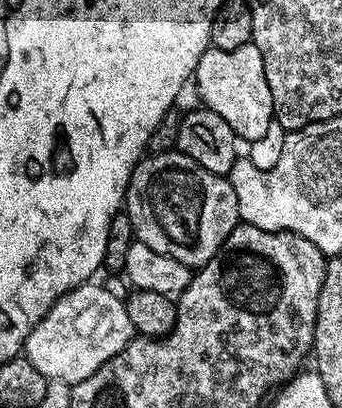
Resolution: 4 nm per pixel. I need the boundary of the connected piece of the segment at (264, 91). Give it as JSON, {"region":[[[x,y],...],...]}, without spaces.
{"region":[[[247,44],[231,50],[208,49],[204,56],[200,56],[192,82],[198,85],[201,105],[216,112],[216,116],[220,116],[220,120],[224,120],[224,124],[228,124],[228,128],[232,128],[234,135],[243,143],[260,140],[260,136],[268,132],[268,124],[274,121],[274,101],[268,88],[268,76],[264,76],[260,48]]]}

